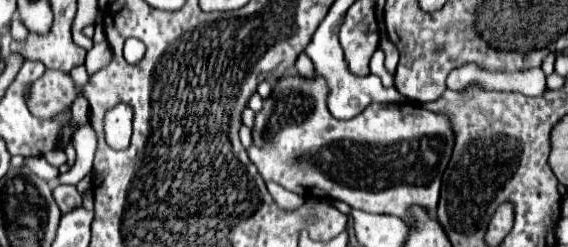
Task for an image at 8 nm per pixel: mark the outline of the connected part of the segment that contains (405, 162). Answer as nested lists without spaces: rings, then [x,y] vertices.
[[[291,68],[291,72],[285,72],[285,76],[275,82],[269,98],[263,100],[263,108],[255,114],[251,130],[253,142],[247,148],[249,160],[257,166],[263,180],[273,180],[305,198],[333,198],[355,210],[393,214],[409,226],[415,226],[411,216],[413,206],[421,206],[431,214],[437,208],[441,178],[453,154],[455,132],[451,118],[422,107],[387,103],[369,105],[355,120],[337,120],[327,110],[327,96],[327,80],[317,72],[313,78],[303,78]]]

